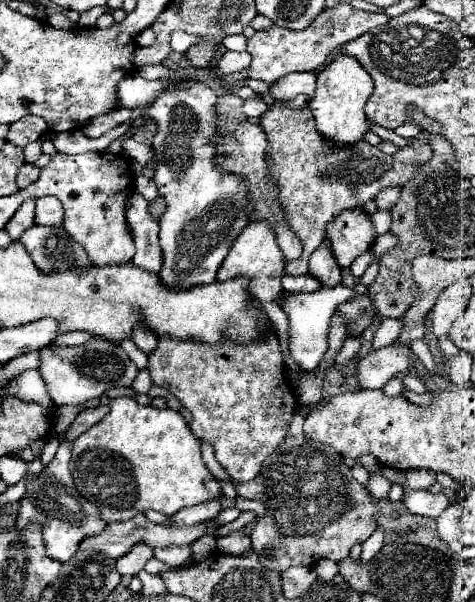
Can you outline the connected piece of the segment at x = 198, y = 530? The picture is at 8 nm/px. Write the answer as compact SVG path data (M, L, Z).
M230 507L230 509L220 511L214 519L210 519L210 521L206 521L206 523L198 523L198 525L190 525L190 527L176 527L176 529L150 523L150 521L144 519L144 515L142 515L142 517L130 519L130 521L108 523L106 529L104 529L104 533L100 533L100 535L96 535L96 537L84 539L78 549L96 549L96 551L104 551L104 553L106 553L108 557L112 557L112 559L118 559L118 557L126 555L136 543L146 543L146 545L152 547L152 549L156 549L156 547L170 547L170 545L192 545L194 541L198 541L200 537L204 537L204 535L208 533L208 525L210 525L210 523L212 523L212 525L226 525L226 523L238 519L240 513L242 513L240 509Z

